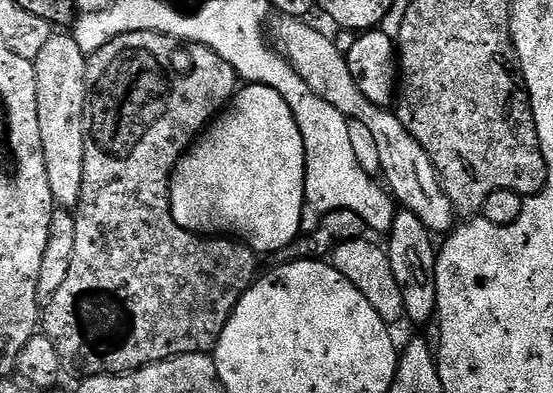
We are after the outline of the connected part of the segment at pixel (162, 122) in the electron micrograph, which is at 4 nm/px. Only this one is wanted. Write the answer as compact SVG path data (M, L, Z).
M129 32L128 34L120 34L116 38L112 38L112 42L108 42L108 46L100 46L100 50L89 53L86 62L86 109L84 110L84 118L86 119L86 141L84 142L84 182L80 190L80 202L76 209L74 221L76 222L76 242L72 251L71 266L68 274L65 275L64 282L60 288L48 299L48 303L44 308L44 334L48 338L52 338L52 342L56 346L56 350L60 354L63 365L78 364L78 368L82 371L83 377L101 376L103 374L117 374L127 370L141 368L143 364L155 364L161 360L167 360L173 356L183 356L184 354L192 354L193 352L213 353L214 348L218 344L220 334L224 330L227 318L232 314L232 310L238 305L238 299L247 292L256 279L256 273L259 271L258 260L253 248L245 242L239 242L234 238L207 238L205 235L190 232L187 228L182 228L176 222L176 218L172 218L172 206L170 205L170 178L174 168L182 159L183 152L194 143L196 137L205 129L206 125L214 119L216 113L225 108L231 100L234 99L235 92L240 87L238 75L232 70L232 66L228 66L228 62L224 62L224 58L220 58L220 54L216 54L208 46L197 44L191 40L177 40L174 36L169 36L163 32Z

